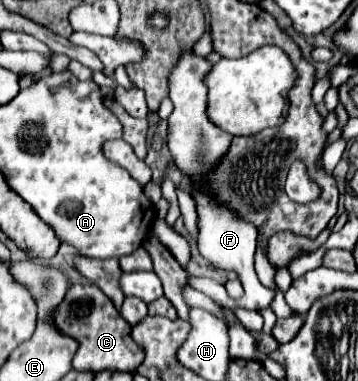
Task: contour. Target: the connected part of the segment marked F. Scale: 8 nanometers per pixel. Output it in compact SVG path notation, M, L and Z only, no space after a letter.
M195 193L193 195L195 203L197 203L197 215L199 215L199 253L213 265L219 267L223 271L233 271L239 275L239 281L245 289L245 295L241 299L231 299L225 287L213 280L205 278L188 277L188 283L196 290L201 291L210 297L216 304L223 307L245 307L245 309L261 309L261 307L269 307L271 299L273 299L273 291L269 291L267 287L261 285L255 267L253 267L253 255L255 255L255 243L257 243L257 229L247 221L237 219L225 205L215 203L209 195L205 193Z

